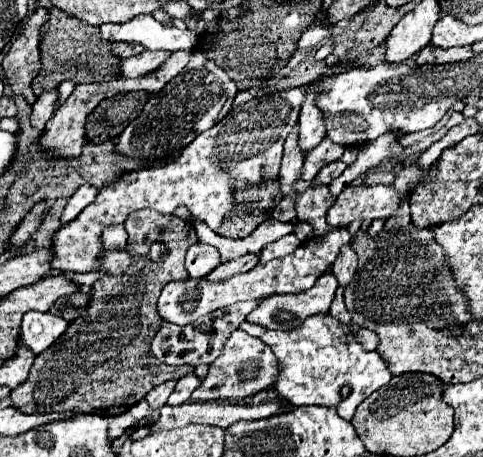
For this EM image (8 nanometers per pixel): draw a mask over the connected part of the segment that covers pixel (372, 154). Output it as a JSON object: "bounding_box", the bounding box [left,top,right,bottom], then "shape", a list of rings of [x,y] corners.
{"bounding_box":[329,131,403,195],"shape":[[[391,131],[391,133],[387,133],[387,135],[377,137],[375,141],[363,143],[363,145],[359,147],[359,157],[357,157],[357,161],[355,161],[353,165],[349,165],[347,171],[343,171],[343,175],[339,175],[339,177],[329,185],[331,193],[333,193],[333,195],[339,195],[353,179],[357,179],[359,175],[363,175],[367,169],[377,167],[383,159],[397,157],[397,155],[403,151],[403,147],[399,145],[397,137],[399,137],[399,133],[397,133],[397,131]]]}

